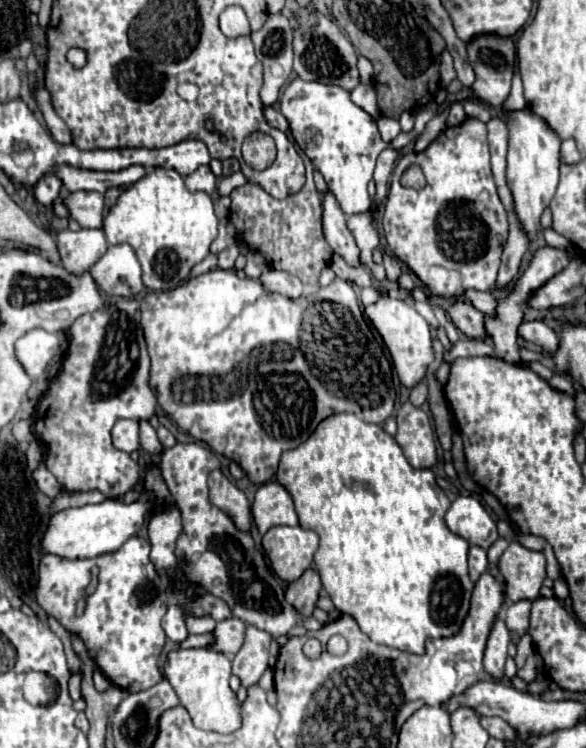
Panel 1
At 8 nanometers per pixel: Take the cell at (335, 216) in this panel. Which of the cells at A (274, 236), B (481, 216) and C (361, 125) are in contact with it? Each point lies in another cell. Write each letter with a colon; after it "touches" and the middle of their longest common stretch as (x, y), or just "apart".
A: touches (322, 227)
B: apart
C: touches (337, 202)

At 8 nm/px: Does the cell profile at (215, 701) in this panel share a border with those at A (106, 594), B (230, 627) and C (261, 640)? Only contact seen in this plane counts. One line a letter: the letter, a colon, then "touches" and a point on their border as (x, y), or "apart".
A: touches (162, 670)
B: touches (220, 651)
C: touches (231, 665)

